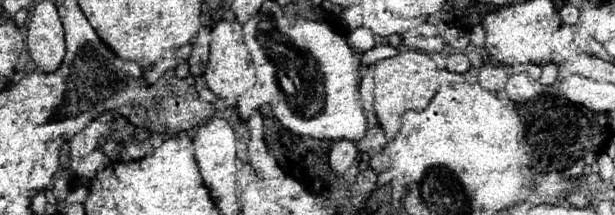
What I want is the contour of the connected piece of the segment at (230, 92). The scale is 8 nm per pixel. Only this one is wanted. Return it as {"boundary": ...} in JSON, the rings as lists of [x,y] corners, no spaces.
{"boundary":[[[218,21],[212,27],[210,33],[210,63],[204,71],[204,81],[208,83],[208,87],[222,97],[228,105],[234,105],[236,99],[248,91],[254,85],[254,67],[252,67],[252,59],[242,43],[242,27],[238,21]]]}

